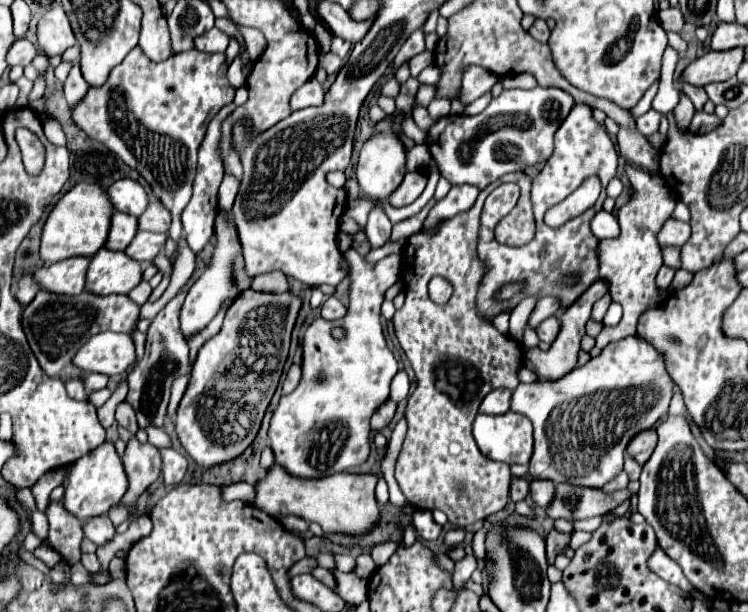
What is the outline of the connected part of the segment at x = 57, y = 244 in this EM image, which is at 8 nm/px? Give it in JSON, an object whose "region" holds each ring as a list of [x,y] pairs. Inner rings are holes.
{"region":[[[77,184],[51,210],[41,236],[41,258],[45,262],[57,262],[71,256],[93,256],[109,236],[109,218],[113,216],[113,206],[105,198],[105,188],[97,184]]]}

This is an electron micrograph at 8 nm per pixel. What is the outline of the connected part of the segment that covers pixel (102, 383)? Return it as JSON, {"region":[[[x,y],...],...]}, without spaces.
{"region":[[[89,374],[87,378],[85,378],[85,392],[87,392],[87,396],[91,394],[91,392],[95,392],[95,390],[101,390],[101,388],[105,388],[107,386],[107,376],[103,376],[103,374]]]}

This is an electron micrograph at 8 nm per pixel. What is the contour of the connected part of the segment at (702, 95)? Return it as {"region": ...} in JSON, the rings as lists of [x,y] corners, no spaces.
{"region":[[[679,79],[682,84],[682,91],[685,92],[685,95],[690,98],[695,106],[696,111],[700,111],[703,109],[704,104],[708,100],[708,95],[703,87],[695,87],[688,83],[683,82],[683,80]]]}

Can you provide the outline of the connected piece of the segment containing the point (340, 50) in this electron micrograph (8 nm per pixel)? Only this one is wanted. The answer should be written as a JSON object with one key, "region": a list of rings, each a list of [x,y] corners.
{"region":[[[333,36],[331,52],[333,52],[333,54],[337,54],[341,60],[345,60],[345,58],[349,56],[349,52],[351,52],[351,44],[349,44],[349,42],[345,42],[345,40],[341,40],[341,38],[337,38],[337,36]]]}

